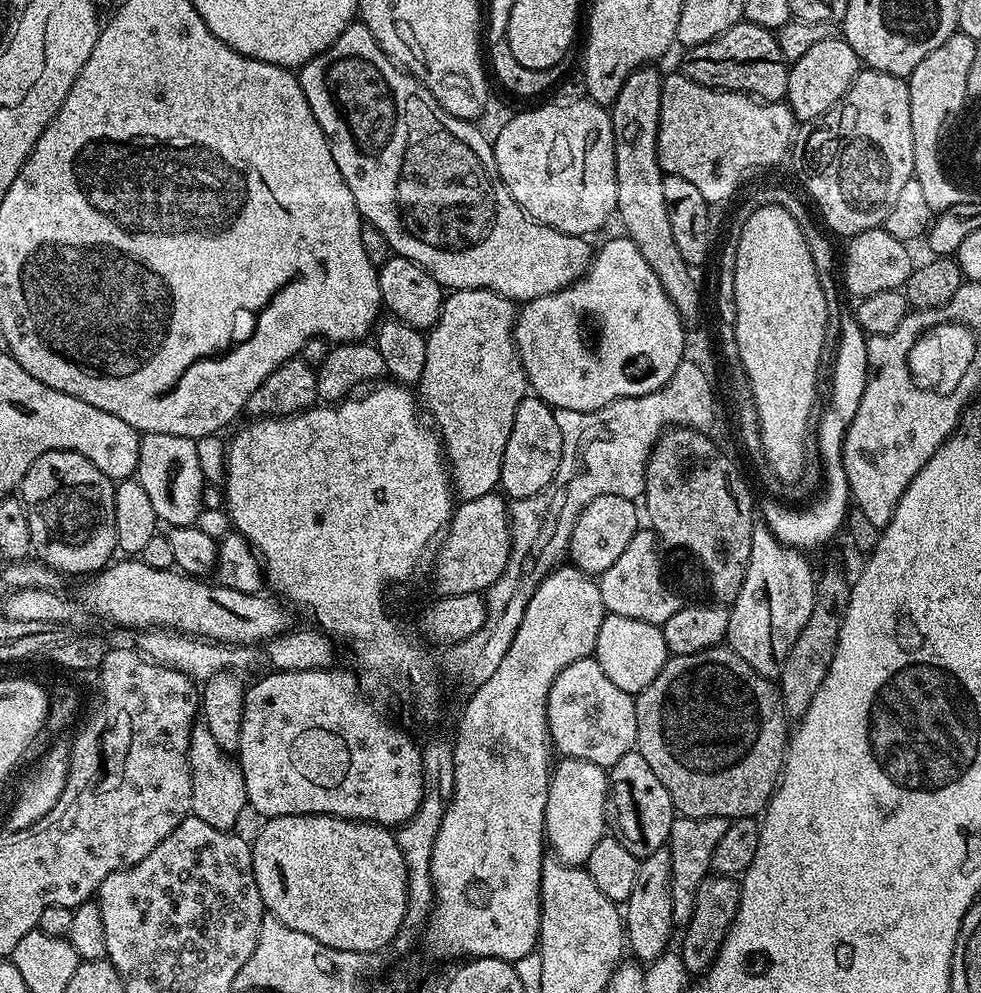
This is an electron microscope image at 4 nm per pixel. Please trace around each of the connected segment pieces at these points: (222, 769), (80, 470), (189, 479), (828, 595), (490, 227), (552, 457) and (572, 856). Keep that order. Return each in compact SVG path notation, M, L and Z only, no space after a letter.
M202 722L192 726L190 746L188 747L188 761L190 762L190 778L192 779L192 811L191 815L202 818L223 832L233 831L243 814L244 808L249 807L246 794L246 782L240 772L240 765L229 753L218 746L214 734Z
M50 450L46 454L42 454L42 458L34 458L34 466L30 466L30 470L26 470L24 480L20 483L18 489L18 495L20 499L23 500L26 506L26 514L30 518L30 538L32 539L32 547L35 555L39 557L43 563L47 564L53 573L60 574L60 572L69 572L72 576L78 575L79 572L92 572L88 574L96 574L113 559L112 552L115 553L117 551L116 531L114 530L115 489L116 484L109 476L102 474L102 470L98 470L98 466L94 466L94 462L82 458L82 454L78 454L77 452L71 452L70 450Z
M143 433L140 437L140 461L136 467L136 476L142 490L150 497L157 521L177 528L187 524L196 524L202 511L200 499L204 496L206 481L199 462L197 441L191 436L174 434Z
M828 568L824 573L819 573L814 594L814 610L810 610L810 618L806 618L802 634L798 634L794 646L790 646L780 666L778 677L780 701L784 703L785 713L789 717L804 716L814 694L818 694L818 686L822 686L822 678L826 678L826 670L830 670L830 662L838 646L838 634L846 618L846 606L850 602L851 593L850 580L847 580L838 569Z
M362 22L349 24L348 29L324 51L322 56L315 56L309 64L299 69L298 79L306 94L306 102L310 102L310 110L318 126L322 126L322 134L326 134L330 154L334 162L338 162L338 170L342 170L342 178L350 186L350 194L354 194L354 202L358 206L361 217L384 235L384 241L395 255L410 258L415 264L422 266L439 282L441 288L445 290L481 288L496 292L513 302L527 302L536 296L549 296L551 292L561 292L587 272L594 255L593 245L588 245L589 241L585 237L571 236L545 224L536 223L523 208L520 208L508 187L500 181L496 159L492 153L493 141L489 137L487 140L475 128L477 125L473 121L459 120L451 116L432 97L429 88L425 88L411 72L405 72L386 55L365 24Z
M525 395L523 402L516 407L514 426L510 426L510 442L506 442L506 454L502 458L499 487L503 495L511 499L524 499L538 494L554 478L560 458L562 458L562 432L555 422L553 409L549 408L548 403L539 396Z
M561 757L549 773L546 810L544 811L545 839L548 840L553 857L564 865L583 867L587 865L594 846L598 844L607 831L607 771L586 759Z

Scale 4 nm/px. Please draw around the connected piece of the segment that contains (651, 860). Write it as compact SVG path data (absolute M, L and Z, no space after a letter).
M667 847L654 850L654 854L643 857L637 863L636 877L634 878L634 890L630 890L630 898L622 908L622 919L626 925L626 944L633 952L635 959L640 962L657 960L669 947L668 939L672 936L674 925L672 923L672 867L670 866L670 854Z

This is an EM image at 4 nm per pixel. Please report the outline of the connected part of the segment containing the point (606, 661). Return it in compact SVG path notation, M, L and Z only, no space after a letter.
M611 614L605 615L598 630L598 642L594 659L602 666L606 678L618 686L618 690L639 694L658 678L662 666L669 658L663 627L659 624L642 622L638 618L622 618Z

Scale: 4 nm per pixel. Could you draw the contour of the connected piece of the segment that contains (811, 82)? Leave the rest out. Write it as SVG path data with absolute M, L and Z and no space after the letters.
M842 38L823 40L810 46L810 50L802 54L802 58L791 61L788 70L786 103L792 109L792 115L800 122L819 120L844 97L846 90L861 70L858 54L854 54L852 47Z

